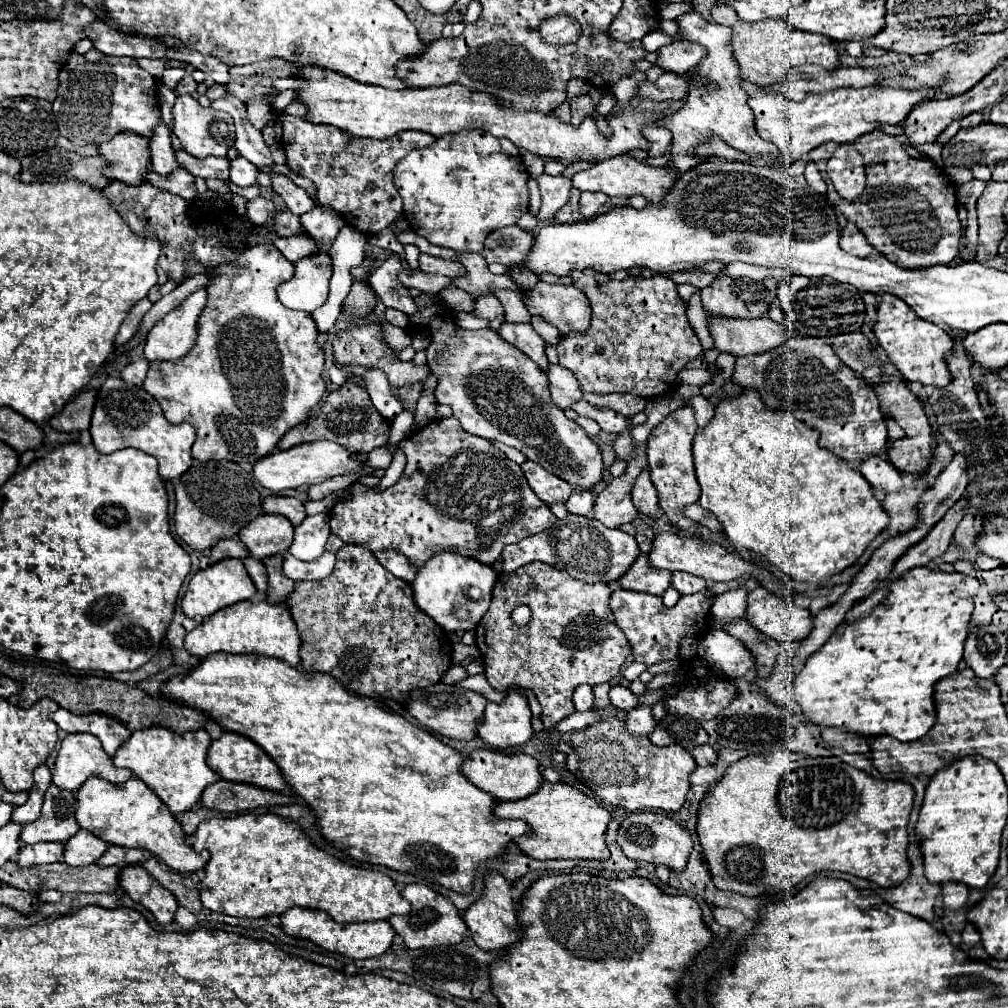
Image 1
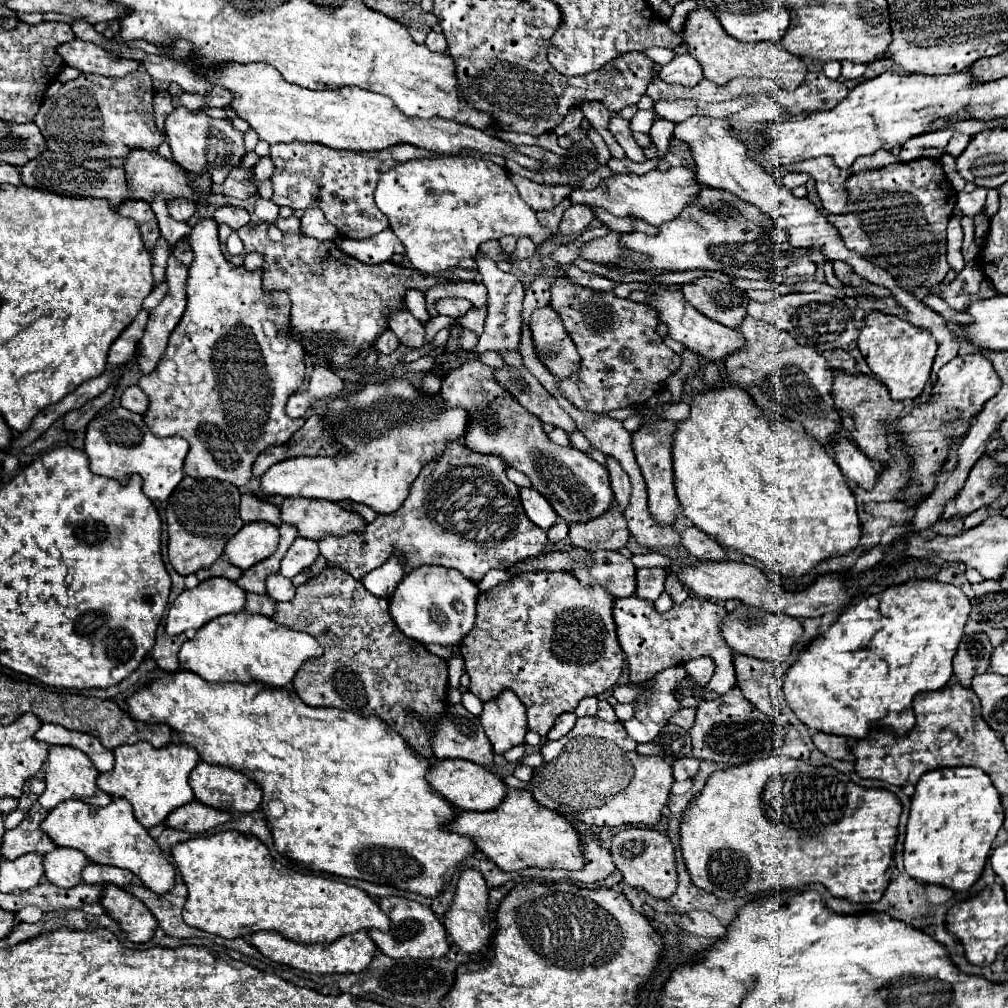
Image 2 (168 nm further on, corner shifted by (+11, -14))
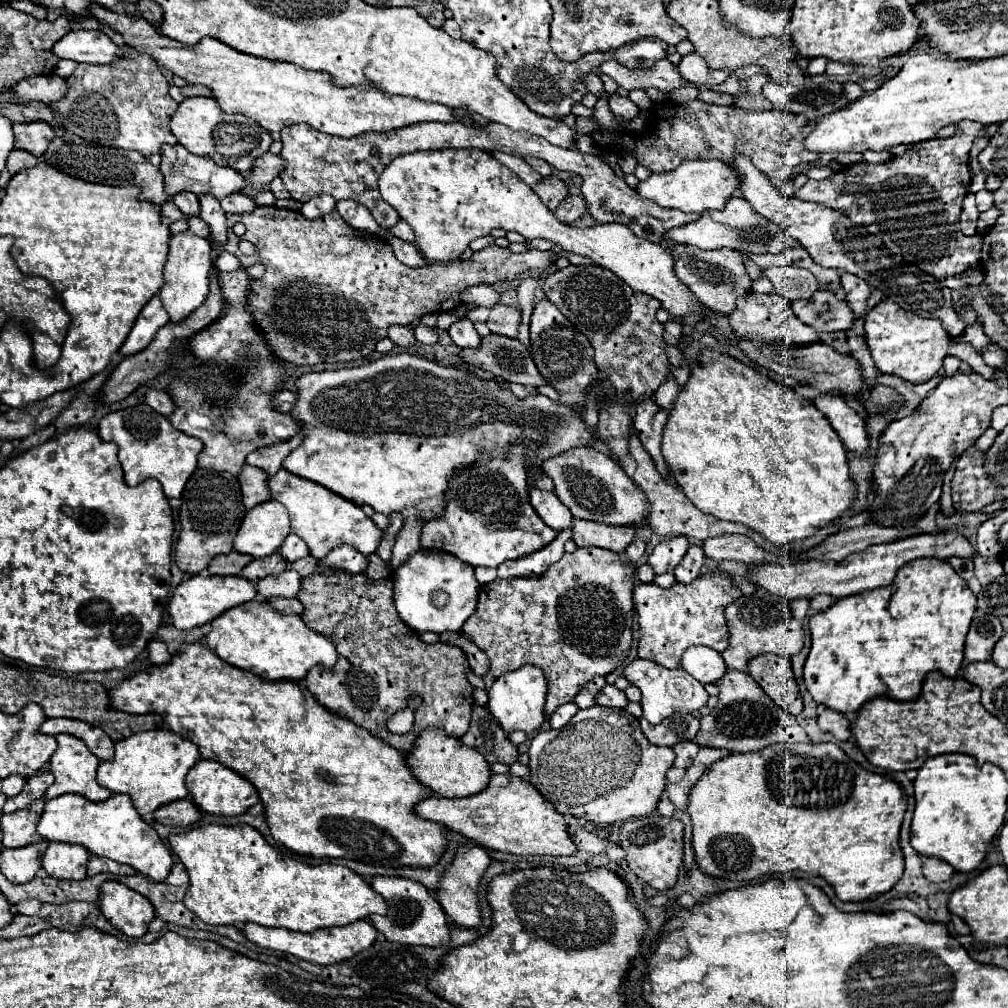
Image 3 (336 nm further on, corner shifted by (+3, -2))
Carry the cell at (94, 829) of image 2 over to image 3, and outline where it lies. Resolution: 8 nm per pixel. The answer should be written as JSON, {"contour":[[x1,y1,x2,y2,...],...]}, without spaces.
{"contour":[[77,794,57,796,45,802,37,832,49,842,69,842,85,846,91,854,127,864,155,882,165,880,173,866,171,852,163,846,157,832,141,820,129,796,111,794,111,798,105,802,91,802]]}

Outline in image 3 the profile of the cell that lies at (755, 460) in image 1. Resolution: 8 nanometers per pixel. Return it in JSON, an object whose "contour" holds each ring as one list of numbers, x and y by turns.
{"contour":[[705,348,699,352,697,356,697,362,693,364,693,370,689,374,689,380,687,384,681,388,677,400,673,402,673,408,669,410,669,420,665,424,665,430,663,430,663,456,667,460,667,466,669,466,669,472,673,476,673,480,679,484,679,488,685,492,685,496,697,506,701,508,703,512,709,512,711,516,717,516,717,518,723,518,723,520,729,520,729,522,739,522,739,524,745,524,749,528,753,528,755,532,759,532,761,536,765,536,769,542,773,544,791,544,791,542,799,542,799,540,805,540,807,536,811,536,815,530,819,528,825,528,827,524,831,524,841,512,845,512,855,496,857,496,857,490,855,490,855,482,849,478,849,468,847,468,847,450,845,446,841,444,841,438,837,436,837,432,833,430,831,422,827,420,827,416,823,412,819,412,815,408,813,402,809,400,803,400,803,398,797,398,797,394,771,380,769,376,761,374,759,370,755,370,753,366,747,366,743,362,739,362,737,358,731,358,727,354,721,354,713,348]]}

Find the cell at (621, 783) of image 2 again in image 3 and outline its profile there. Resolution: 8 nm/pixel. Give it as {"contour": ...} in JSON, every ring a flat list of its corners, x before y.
{"contour":[[591,706,589,710,579,710,573,720,561,728,561,730,541,730,533,740,531,740,531,746,529,746,529,770,531,770,531,784,541,792,541,796,545,800,549,800,555,810,559,814,571,814,571,816,579,816,579,818,585,818,589,822,597,822,597,824,611,824,611,822,617,822,617,820,631,820,631,818,639,818,639,816,645,816,645,814,651,814,659,802,659,796,661,792,665,790,665,772,673,766,673,750,669,746,653,746,649,744,649,740,645,740,641,728,639,728,639,722,637,718,629,716,625,710,617,710,617,708,605,708,605,706]]}

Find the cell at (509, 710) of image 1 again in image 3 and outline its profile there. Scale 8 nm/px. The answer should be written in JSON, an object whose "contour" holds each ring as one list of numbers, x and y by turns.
{"contour":[[523,666,513,672,505,672,499,676,491,690,489,690,489,712,499,720,505,732,523,730,527,734,541,728,545,722,545,696,547,696,547,680,541,668,537,666]]}

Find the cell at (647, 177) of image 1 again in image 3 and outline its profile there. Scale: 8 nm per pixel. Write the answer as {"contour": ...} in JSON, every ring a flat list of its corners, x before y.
{"contour":[[687,160,679,168,665,174,651,174,645,182,639,182,637,194,653,200,663,208,677,208,681,212,705,212,723,210,725,202,739,194,741,176,735,172,733,164,723,160]]}

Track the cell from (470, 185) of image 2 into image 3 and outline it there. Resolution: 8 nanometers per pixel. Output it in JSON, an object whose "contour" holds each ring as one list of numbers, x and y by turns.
{"contour":[[461,148,461,150,425,150,425,152,411,152,411,154,397,156,379,176,379,192,383,200,393,210,397,210,397,214,413,228,417,236,415,246,423,252,423,256,429,262,453,262,465,252,471,240,487,236,493,228,503,228,503,230,519,232,527,240,545,238,553,244,559,244,567,252,591,258,593,264,611,270,633,290,657,298,673,318,683,318,695,310,705,310,703,304,695,304,695,296,691,294,691,290,677,280,673,272,673,256,669,254,667,248,663,248,661,244,647,242,635,236,633,232,629,232,629,228,625,228,623,224,615,224,615,222,595,224,589,228,575,228,575,226,561,224,555,218,555,214,547,210,545,204,541,204,539,196,529,186,521,184,521,180,513,176,509,168,493,160,489,152,483,152,477,148,471,148,471,150]]}

